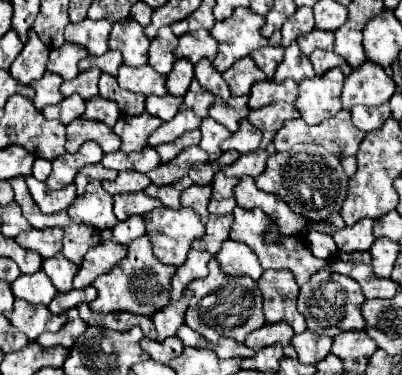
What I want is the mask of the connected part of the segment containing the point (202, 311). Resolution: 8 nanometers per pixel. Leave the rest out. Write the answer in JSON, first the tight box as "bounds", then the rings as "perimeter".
{"bounds":[186,258,266,342],"perimeter":[[[216,258],[210,260],[208,264],[208,276],[202,280],[190,282],[188,290],[194,292],[190,300],[190,308],[186,312],[186,324],[208,338],[210,342],[228,336],[234,338],[236,342],[244,342],[248,332],[262,328],[266,324],[264,314],[262,314],[262,294],[258,284],[250,276],[230,276],[220,270],[220,264]]]}

